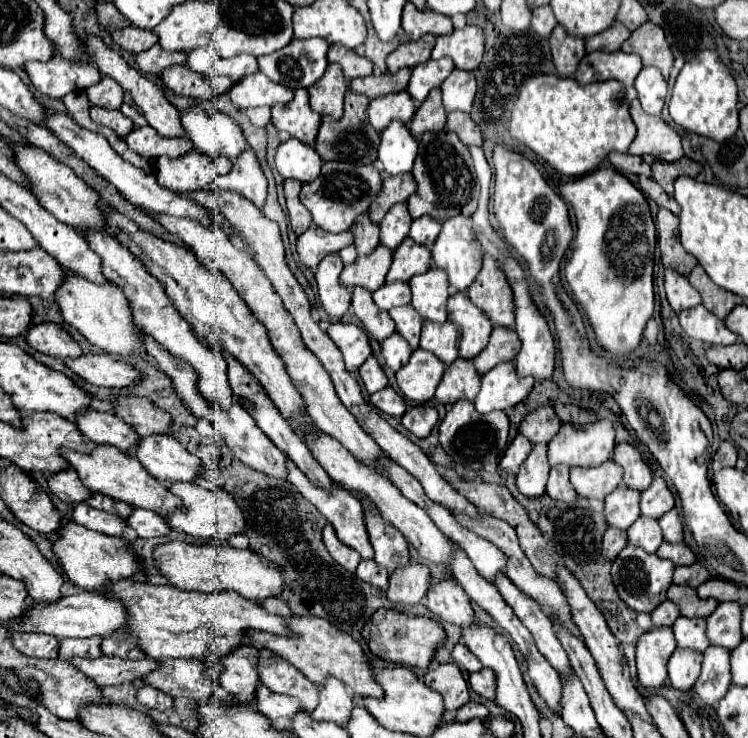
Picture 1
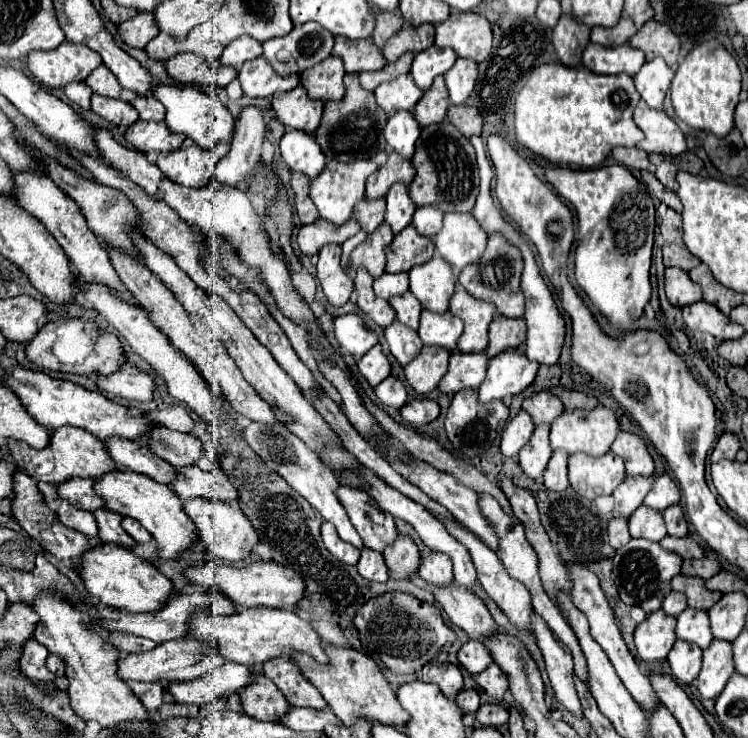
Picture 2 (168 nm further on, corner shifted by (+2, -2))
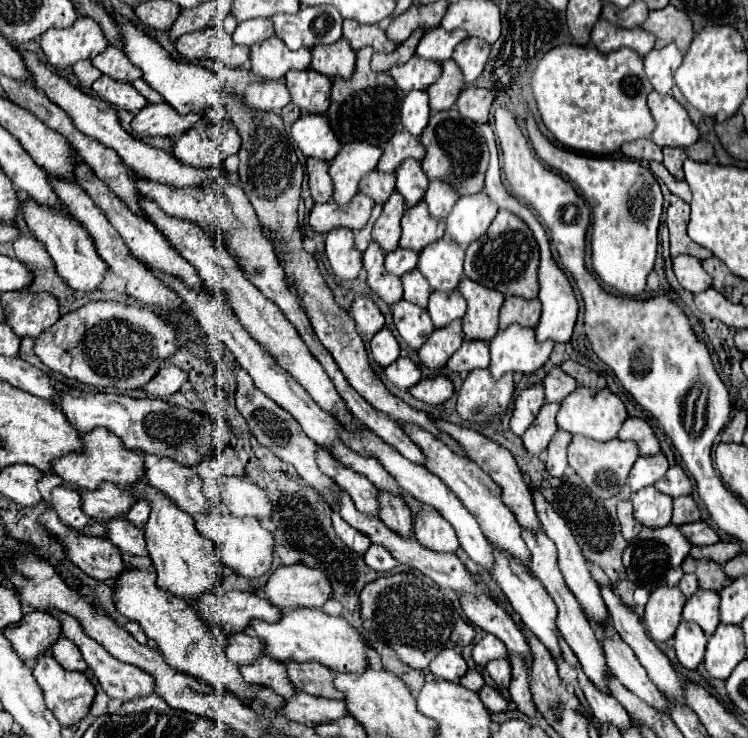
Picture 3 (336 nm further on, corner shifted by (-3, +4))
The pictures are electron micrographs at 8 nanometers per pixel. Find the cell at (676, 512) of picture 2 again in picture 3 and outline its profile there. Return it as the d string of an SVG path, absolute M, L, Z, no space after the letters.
M690 495L674 499L674 515L672 515L674 525L692 523L692 521L698 521L698 519L700 519L700 509Z

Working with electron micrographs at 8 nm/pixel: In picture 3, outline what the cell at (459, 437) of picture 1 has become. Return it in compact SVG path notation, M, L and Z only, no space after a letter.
M488 369L470 371L458 393L456 411L464 421L480 423L490 421L504 413L514 393L512 375L504 379L492 379Z

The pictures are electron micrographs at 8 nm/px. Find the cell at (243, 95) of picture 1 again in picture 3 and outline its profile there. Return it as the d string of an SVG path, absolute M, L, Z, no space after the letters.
M272 35L272 39L250 47L250 67L260 79L282 79L290 69L310 67L310 49L290 51L280 37Z

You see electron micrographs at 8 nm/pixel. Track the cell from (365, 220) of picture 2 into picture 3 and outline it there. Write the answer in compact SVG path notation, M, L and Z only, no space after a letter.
M370 171L364 175L364 181L360 181L360 191L368 197L372 197L376 203L386 203L396 187L396 175L380 175L380 171Z

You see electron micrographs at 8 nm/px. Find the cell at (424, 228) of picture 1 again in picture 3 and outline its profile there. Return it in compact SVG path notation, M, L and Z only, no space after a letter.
M434 179L434 181L430 181L430 187L424 195L424 201L428 203L432 217L444 219L452 211L458 197L460 195L456 195L456 191L452 191L452 187L448 187L448 183L440 183L438 179Z

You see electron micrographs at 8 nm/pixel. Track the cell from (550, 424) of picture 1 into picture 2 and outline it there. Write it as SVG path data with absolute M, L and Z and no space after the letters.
M541 391L523 401L523 411L531 415L535 427L543 423L551 425L563 413L563 403L549 391Z

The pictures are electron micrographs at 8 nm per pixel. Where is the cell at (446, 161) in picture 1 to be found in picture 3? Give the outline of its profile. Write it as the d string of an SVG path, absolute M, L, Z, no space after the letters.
M456 109L432 113L430 123L420 135L426 147L426 157L422 159L422 169L428 179L440 179L450 183L460 195L480 193L484 187L484 173L488 167L488 147L480 133L478 123L460 117Z

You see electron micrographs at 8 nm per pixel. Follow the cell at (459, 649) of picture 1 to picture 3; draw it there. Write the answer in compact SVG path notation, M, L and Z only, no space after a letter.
M484 635L476 645L474 645L474 651L472 651L472 657L478 665L486 665L490 663L492 659L504 659L508 657L508 651L504 651L504 643L500 643L500 639L496 639L494 635Z

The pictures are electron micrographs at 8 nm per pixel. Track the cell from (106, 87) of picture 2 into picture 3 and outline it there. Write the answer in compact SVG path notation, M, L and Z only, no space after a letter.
M108 45L100 55L96 55L96 59L92 59L92 63L104 75L110 75L116 81L132 83L142 77L142 71L136 65L132 65L132 61L126 57L126 53L120 51L120 47L116 47L116 45Z

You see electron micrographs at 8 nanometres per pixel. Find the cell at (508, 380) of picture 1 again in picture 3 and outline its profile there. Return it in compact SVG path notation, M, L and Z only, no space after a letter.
M512 325L512 327L500 329L490 339L492 377L500 379L508 371L522 373L522 375L534 373L548 361L552 347L554 347L552 341L538 343L532 327Z

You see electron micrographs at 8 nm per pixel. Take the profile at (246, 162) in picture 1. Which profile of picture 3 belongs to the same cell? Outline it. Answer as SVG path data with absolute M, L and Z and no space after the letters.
M254 81L248 83L244 91L244 99L252 109L260 111L280 111L286 103L290 103L290 93L286 83L280 81Z

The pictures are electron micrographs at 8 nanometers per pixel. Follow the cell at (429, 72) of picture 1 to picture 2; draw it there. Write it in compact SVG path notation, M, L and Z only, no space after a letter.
M431 45L431 49L425 49L423 53L417 53L411 67L411 77L417 83L421 91L427 91L437 75L447 73L453 63L457 61L457 55L453 49L441 49Z

